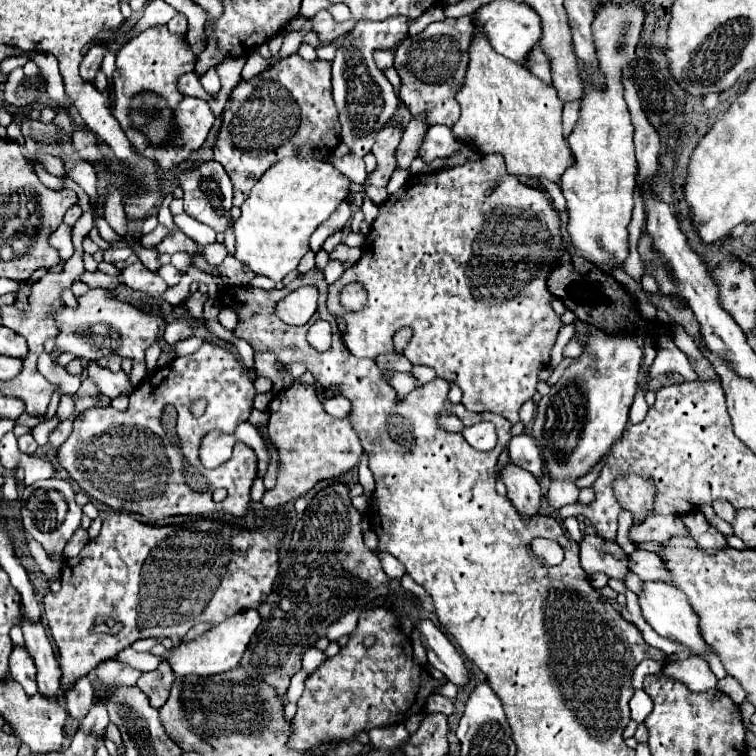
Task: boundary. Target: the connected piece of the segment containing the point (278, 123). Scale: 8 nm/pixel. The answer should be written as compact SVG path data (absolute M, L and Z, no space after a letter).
M293 53L251 81L241 81L227 99L221 115L221 129L213 147L213 159L219 161L233 181L233 205L241 205L257 179L283 157L315 155L317 159L329 155L339 145L339 119L331 97L331 61L305 61L299 53Z

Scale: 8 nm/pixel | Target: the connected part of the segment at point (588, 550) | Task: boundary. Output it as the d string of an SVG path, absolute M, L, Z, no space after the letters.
M585 535L585 539L579 543L579 549L581 565L587 571L587 575L605 573L607 577L625 581L625 577L631 573L629 555L619 547L617 541Z

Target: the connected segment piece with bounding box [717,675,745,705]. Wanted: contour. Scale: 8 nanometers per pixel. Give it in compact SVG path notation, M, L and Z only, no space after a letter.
M727 675L725 679L718 681L717 689L719 689L719 691L723 691L725 695L729 695L737 705L741 705L741 703L743 703L743 699L745 699L745 691L741 689L739 681L737 681L737 679L733 679L731 675Z

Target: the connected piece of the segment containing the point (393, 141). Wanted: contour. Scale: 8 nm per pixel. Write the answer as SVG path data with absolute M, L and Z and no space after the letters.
M387 123L387 127L383 127L383 131L379 131L375 145L371 149L371 153L377 159L377 169L373 173L369 173L367 183L375 185L375 187L385 187L391 173L397 167L397 147L401 143L403 137L403 127L399 123Z

